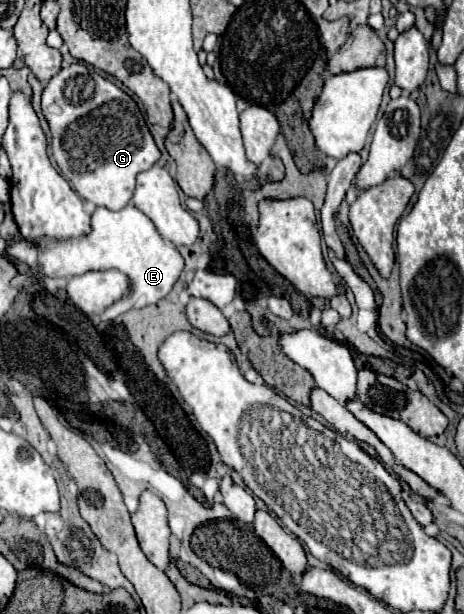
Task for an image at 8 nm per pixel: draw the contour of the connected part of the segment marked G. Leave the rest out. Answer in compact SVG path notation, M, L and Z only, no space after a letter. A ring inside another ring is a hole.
M86 64L62 68L44 88L42 114L52 132L52 156L72 188L96 206L120 210L130 204L136 176L160 160L138 104Z

